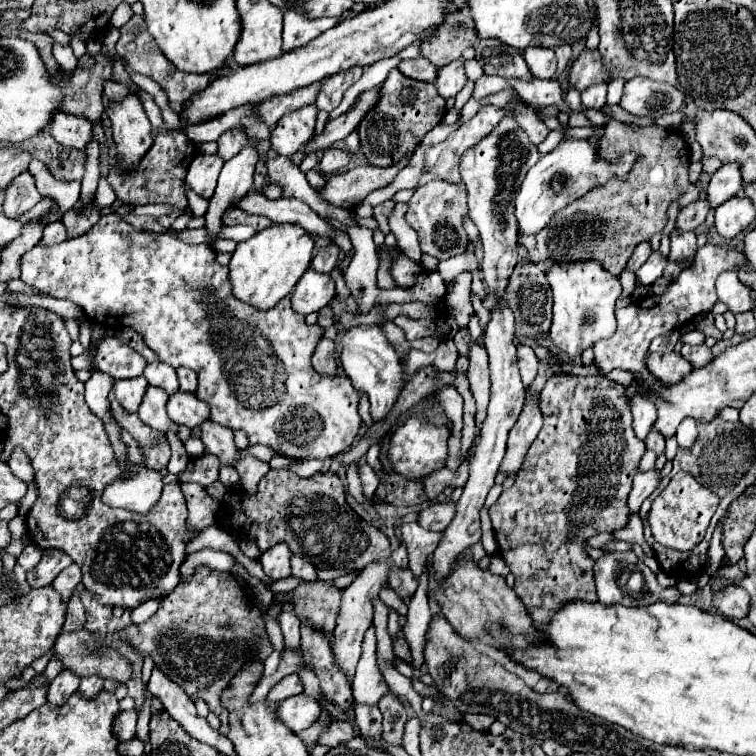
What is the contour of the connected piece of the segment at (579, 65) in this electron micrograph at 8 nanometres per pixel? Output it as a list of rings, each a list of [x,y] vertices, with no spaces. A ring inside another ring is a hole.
[[[585,49],[569,71],[569,85],[585,91],[593,83],[605,83],[609,77],[607,69],[601,65],[601,55],[597,51]]]

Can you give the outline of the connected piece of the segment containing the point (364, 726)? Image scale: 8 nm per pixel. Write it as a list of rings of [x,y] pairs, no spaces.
[[[357,705],[355,707],[357,725],[361,733],[373,741],[381,739],[381,711],[377,705]]]

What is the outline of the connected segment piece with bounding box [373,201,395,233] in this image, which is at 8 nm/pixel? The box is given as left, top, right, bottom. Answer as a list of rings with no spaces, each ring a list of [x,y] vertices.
[[[385,201],[385,203],[381,203],[381,205],[377,205],[377,207],[373,209],[373,219],[377,221],[377,225],[379,225],[379,229],[381,229],[383,233],[387,233],[387,217],[391,215],[393,207],[395,207],[393,201]]]

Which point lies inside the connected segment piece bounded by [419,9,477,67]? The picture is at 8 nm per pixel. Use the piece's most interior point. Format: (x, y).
(457, 33)

